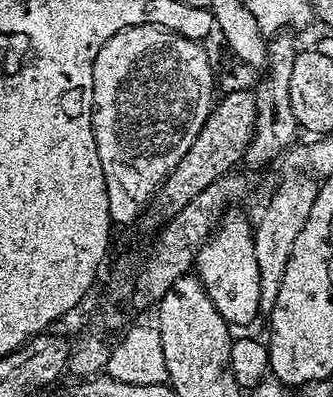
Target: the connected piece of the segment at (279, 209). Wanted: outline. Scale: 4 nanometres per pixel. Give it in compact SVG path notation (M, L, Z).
M288 175L284 182L268 197L267 210L263 220L254 226L254 256L258 259L258 279L260 280L261 310L271 311L282 287L282 275L286 275L286 263L294 251L302 227L310 217L310 207L314 207L317 182L307 175Z

